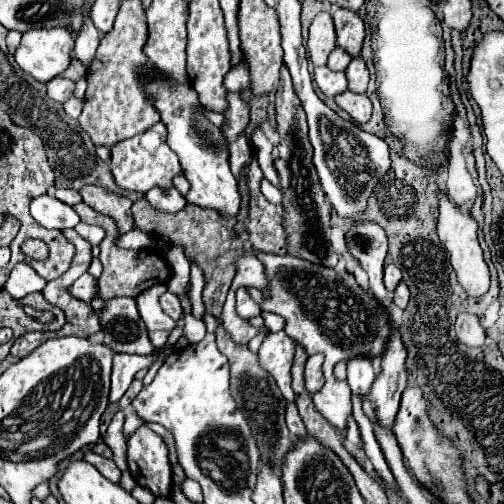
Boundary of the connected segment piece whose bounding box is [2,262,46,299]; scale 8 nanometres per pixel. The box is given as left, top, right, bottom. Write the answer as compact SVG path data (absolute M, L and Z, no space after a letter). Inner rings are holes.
M20 262L14 265L10 277L2 289L6 289L14 299L22 299L28 293L42 291L44 285L46 285L46 281L40 279L38 273L30 265Z

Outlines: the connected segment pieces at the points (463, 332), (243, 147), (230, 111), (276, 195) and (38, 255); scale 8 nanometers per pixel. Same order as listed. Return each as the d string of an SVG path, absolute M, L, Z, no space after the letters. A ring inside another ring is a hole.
M460 313L456 319L456 337L460 343L468 347L482 347L484 345L484 329L478 323L476 315Z
M240 133L240 135L236 137L236 141L232 141L232 143L228 145L228 149L230 149L230 157L228 157L230 169L232 169L232 173L238 177L242 165L246 165L246 163L252 159L252 149L250 149L250 143L248 143L246 135Z
M228 93L226 95L226 111L224 111L224 125L220 127L224 139L234 139L240 131L246 129L248 121L250 121L250 105L246 107L246 103L240 101L238 93Z
M264 177L261 181L260 189L262 194L269 202L277 206L280 205L282 201L282 195L280 191Z
M28 239L26 240L22 247L22 252L32 259L44 260L48 256L48 248L42 240L39 239Z

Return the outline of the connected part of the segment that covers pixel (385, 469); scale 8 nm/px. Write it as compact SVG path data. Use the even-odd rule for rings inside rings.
M352 394L352 408L352 416L359 426L363 441L363 448L366 455L372 461L377 474L383 480L385 485L395 490L399 490L395 478L386 463L385 457L380 449L380 445L374 435L373 425L362 410L362 404L358 395Z

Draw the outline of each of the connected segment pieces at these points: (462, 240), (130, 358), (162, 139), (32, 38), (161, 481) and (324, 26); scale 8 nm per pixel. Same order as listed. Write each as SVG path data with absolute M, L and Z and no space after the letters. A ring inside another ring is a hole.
M440 197L440 217L438 217L438 237L444 243L446 251L450 253L450 263L458 275L458 283L466 291L466 295L478 299L490 287L490 273L488 265L482 255L482 247L476 237L476 221L470 215L462 215L458 207L454 207L448 197Z
M164 345L162 349L150 353L148 357L142 355L128 355L128 353L116 353L114 355L114 363L112 363L112 389L110 389L110 401L118 401L126 389L130 387L134 375L140 369L148 369L152 367L158 359L164 361L172 351L176 349L176 345Z
M156 123L140 137L136 135L132 139L124 139L124 141L118 141L116 145L112 145L110 171L112 171L114 181L120 189L126 189L130 193L146 193L152 187L160 187L160 189L174 187L172 181L176 175L182 173L182 167L180 167L176 153L172 153L172 149L168 147L166 135L168 135L166 127L162 123Z
M64 27L30 29L22 35L22 43L16 49L14 59L24 73L46 83L70 65L72 49L74 39Z
M138 427L128 439L128 469L134 481L160 499L172 495L172 469L164 437L148 427Z
M320 13L314 17L310 25L310 39L308 39L308 51L314 65L326 65L328 53L336 47L336 35L334 35L334 23L330 13Z

